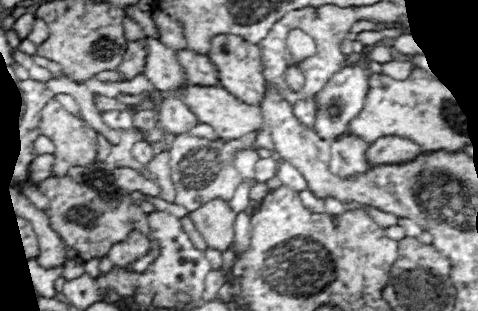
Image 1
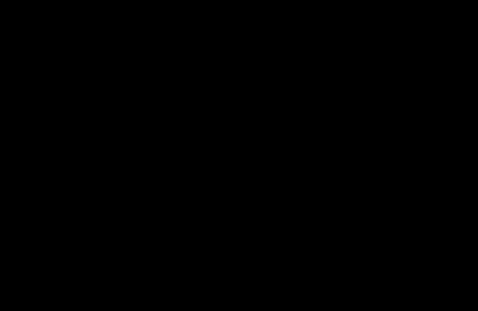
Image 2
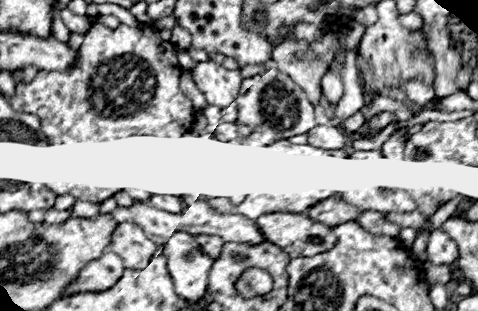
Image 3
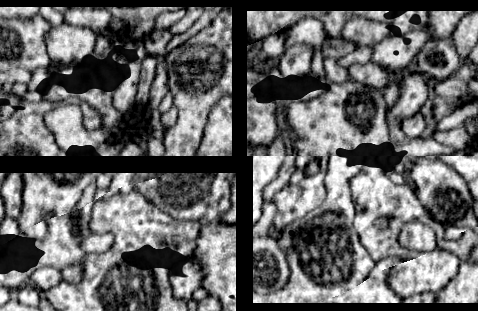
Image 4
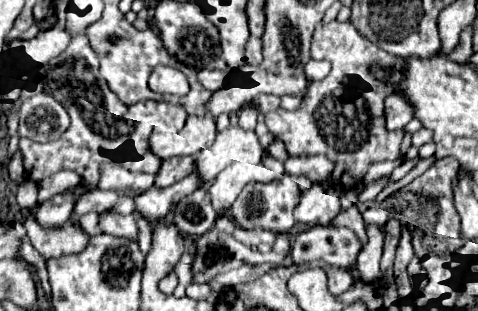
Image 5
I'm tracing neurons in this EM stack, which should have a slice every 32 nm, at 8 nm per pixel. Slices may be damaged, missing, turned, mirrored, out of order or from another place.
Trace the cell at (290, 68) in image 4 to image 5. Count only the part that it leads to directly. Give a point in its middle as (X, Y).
(53, 213)

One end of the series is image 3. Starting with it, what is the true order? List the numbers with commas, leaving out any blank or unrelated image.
3, 1, 4, 5

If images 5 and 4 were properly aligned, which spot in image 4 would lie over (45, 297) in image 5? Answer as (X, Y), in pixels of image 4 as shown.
(285, 137)

